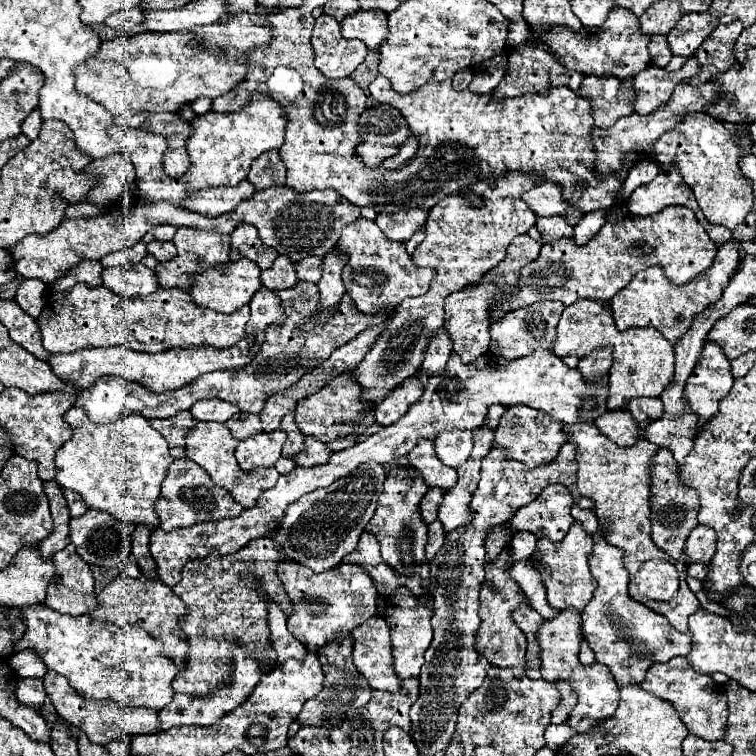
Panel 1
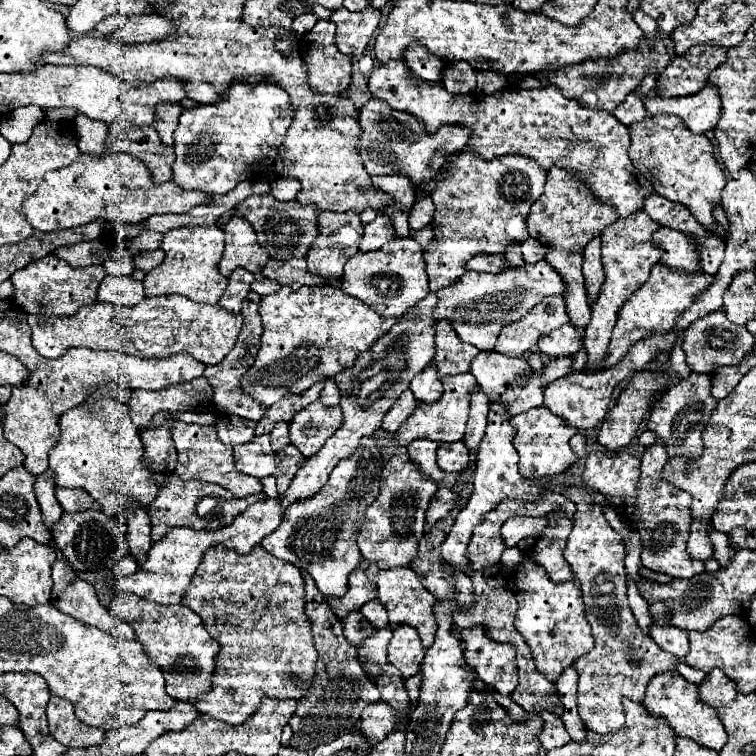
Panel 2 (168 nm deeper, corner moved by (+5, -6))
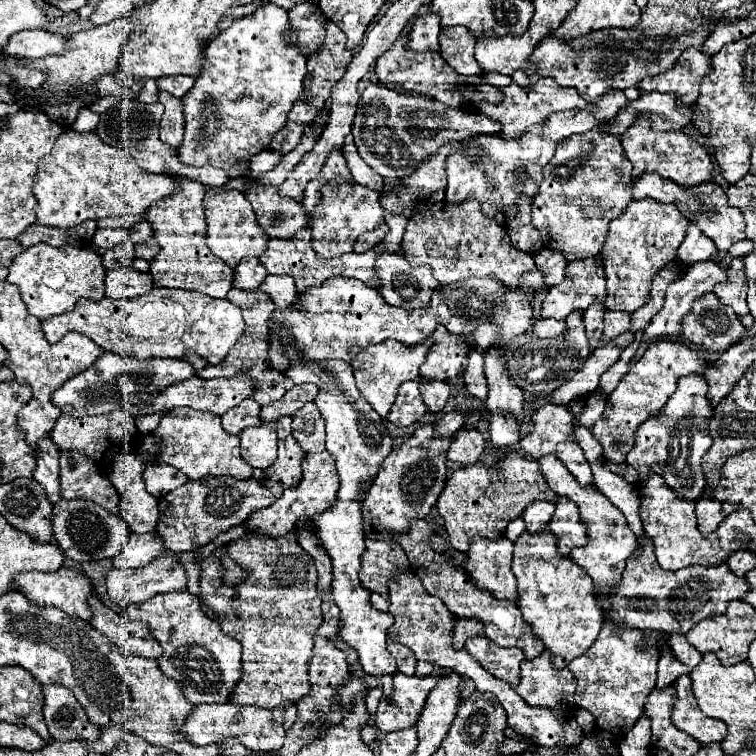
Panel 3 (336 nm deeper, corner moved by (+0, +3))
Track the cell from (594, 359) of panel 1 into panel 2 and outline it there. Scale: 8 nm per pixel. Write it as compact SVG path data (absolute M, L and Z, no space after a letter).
M636 211L626 219L618 219L616 223L608 225L602 233L602 265L606 271L606 281L600 289L600 297L596 305L592 305L592 319L586 327L586 339L584 339L584 351L588 353L586 369L594 371L598 367L604 367L604 359L608 353L610 333L616 323L616 313L620 305L628 299L634 289L638 289L650 275L650 269L654 263L658 263L661 251L652 243L652 233L660 225L652 221L644 211Z

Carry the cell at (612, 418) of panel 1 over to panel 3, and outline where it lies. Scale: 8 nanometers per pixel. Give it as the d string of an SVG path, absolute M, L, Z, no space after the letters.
M673 340L651 342L649 348L631 364L629 372L623 376L619 386L607 396L607 404L601 418L591 426L593 436L597 436L599 444L603 446L605 460L613 464L623 464L627 454L635 446L637 428L649 416L661 412L669 396L677 390L677 380L689 374L703 376L709 366L711 362L705 358L705 354L697 352L695 348L689 348L683 342L673 342Z

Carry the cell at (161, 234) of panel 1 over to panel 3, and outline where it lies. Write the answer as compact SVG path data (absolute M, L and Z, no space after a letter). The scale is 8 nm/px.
M137 222L137 224L133 224L131 228L129 228L129 236L133 238L133 242L135 244L139 244L139 242L145 242L145 240L149 240L151 236L153 236L153 230L149 228L149 222Z

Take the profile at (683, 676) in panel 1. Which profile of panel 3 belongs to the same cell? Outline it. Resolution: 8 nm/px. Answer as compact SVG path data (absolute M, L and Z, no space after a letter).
M689 676L677 678L673 684L677 688L677 700L673 706L673 724L687 732L693 740L699 744L711 744L711 742L721 742L727 734L727 726L721 720L705 716L695 702L695 696L691 692L691 680Z

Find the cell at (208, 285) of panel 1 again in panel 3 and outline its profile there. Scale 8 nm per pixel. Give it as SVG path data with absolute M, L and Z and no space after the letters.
M247 256L241 260L241 264L235 268L235 280L233 284L237 288L257 288L265 280L267 270L255 256Z

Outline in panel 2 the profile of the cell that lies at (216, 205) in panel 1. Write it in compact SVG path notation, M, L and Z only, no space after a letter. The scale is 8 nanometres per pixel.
M112 153L104 157L80 155L76 163L48 173L40 183L28 183L22 209L34 229L58 231L86 225L100 217L107 222L140 223L152 215L188 213L198 205L212 203L212 197L202 191L184 191L174 181L156 185L150 179L152 175L148 167L128 153Z

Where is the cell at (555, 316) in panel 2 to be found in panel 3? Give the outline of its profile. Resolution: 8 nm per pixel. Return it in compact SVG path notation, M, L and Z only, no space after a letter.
M599 256L573 260L567 264L565 280L559 286L549 288L543 302L543 318L565 320L569 312L585 312L591 304L605 304L605 276Z

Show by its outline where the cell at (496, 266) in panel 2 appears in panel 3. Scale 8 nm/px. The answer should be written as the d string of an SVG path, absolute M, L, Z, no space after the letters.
M467 198L461 204L441 202L417 212L407 224L401 248L413 268L429 266L439 284L451 284L471 276L495 276L503 286L517 288L521 286L521 276L535 268L533 258L517 252L509 244L505 228L489 218L475 198Z

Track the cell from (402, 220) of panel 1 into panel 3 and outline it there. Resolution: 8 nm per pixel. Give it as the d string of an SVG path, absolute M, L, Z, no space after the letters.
M381 224L381 228L375 228L373 232L365 232L357 244L355 244L355 252L367 252L371 248L375 248L387 234L387 224Z

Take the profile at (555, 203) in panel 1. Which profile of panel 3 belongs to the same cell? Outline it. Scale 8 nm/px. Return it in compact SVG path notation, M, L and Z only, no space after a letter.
M595 128L561 140L543 176L535 194L533 224L545 248L561 252L567 260L597 256L607 238L609 222L633 200L631 164L625 158L619 136L601 134Z

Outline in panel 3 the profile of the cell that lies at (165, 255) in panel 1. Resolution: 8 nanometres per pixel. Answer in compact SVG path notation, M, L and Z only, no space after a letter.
M149 238L149 240L145 240L145 242L135 246L137 258L143 258L143 260L153 260L157 252L159 252L159 244L153 238Z

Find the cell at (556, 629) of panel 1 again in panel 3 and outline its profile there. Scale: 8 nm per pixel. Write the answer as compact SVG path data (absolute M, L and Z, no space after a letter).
M549 526L531 534L525 530L515 540L511 572L517 578L519 608L523 618L533 626L533 632L543 640L545 648L553 652L557 668L567 666L575 652L585 652L601 630L601 612L593 604L593 580L569 556L557 552L557 538Z

